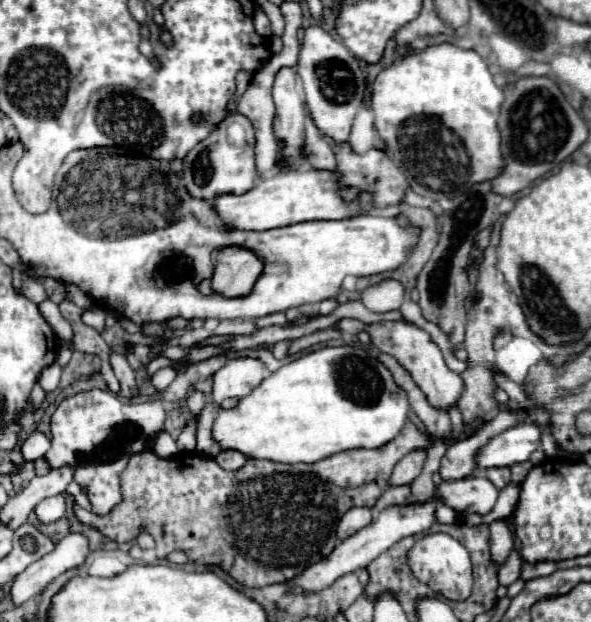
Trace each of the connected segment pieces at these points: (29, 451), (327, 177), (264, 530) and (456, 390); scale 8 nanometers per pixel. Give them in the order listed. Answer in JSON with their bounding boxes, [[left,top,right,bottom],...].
[[20,432,50,462],[214,170,374,230],[74,422,432,588],[338,318,464,410]]

